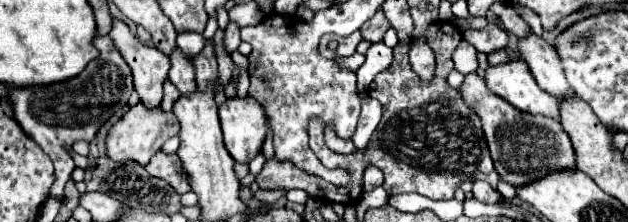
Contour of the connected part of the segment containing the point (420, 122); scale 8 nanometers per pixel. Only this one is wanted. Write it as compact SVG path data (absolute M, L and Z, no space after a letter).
M439 21L439 23L429 25L425 37L437 57L435 79L431 83L419 81L417 75L411 71L411 65L407 59L409 47L397 45L393 49L393 63L385 71L381 71L369 85L369 95L383 105L383 117L381 117L381 123L377 125L375 133L371 135L365 151L355 149L355 153L349 153L349 155L333 153L323 141L323 123L317 117L309 121L311 145L315 145L317 157L323 161L325 167L349 169L353 173L349 185L345 185L345 187L325 185L325 181L321 181L317 175L309 175L307 171L297 169L293 163L279 161L277 157L269 159L263 165L261 173L257 175L257 185L261 189L275 189L275 187L303 189L311 197L347 205L347 203L351 203L351 199L355 203L361 197L363 171L369 165L375 165L385 175L383 189L387 191L387 195L415 191L429 199L453 199L455 189L463 181L469 181L469 179L473 179L473 181L483 179L483 181L489 181L491 187L497 187L499 175L489 157L489 149L487 149L485 135L481 131L481 123L479 123L477 115L473 115L473 111L453 109L453 103L459 101L461 97L445 81L445 75L453 69L451 55L463 39L461 31L453 23Z

